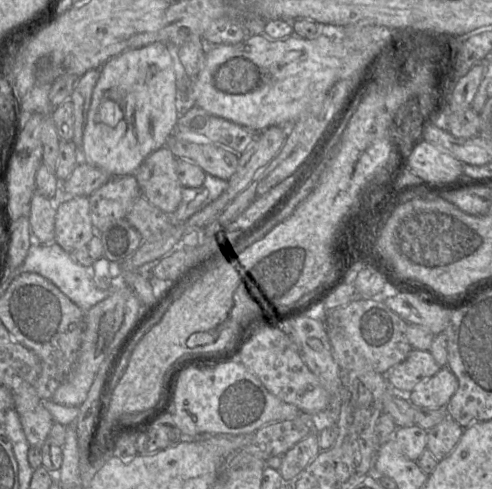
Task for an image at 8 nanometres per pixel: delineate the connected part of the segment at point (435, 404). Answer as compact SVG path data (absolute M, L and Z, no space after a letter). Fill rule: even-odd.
M442 367L411 391L409 402L414 407L445 409L458 387L456 376L448 367Z

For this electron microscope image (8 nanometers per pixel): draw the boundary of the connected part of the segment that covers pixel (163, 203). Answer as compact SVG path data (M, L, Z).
M166 146L151 153L134 173L142 196L166 214L172 214L182 201L182 188L176 173L176 160Z

